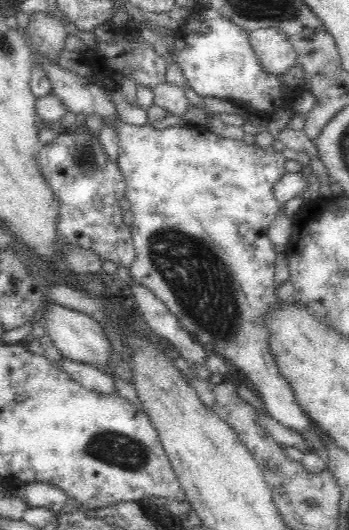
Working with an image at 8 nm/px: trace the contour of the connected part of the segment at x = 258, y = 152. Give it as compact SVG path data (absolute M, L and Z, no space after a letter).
M32 51L32 61L33 66L46 70L51 93L60 98L64 110L76 116L98 115L102 126L116 128L116 137L120 140L117 166L124 176L125 198L130 202L130 212L134 216L131 237L136 257L129 267L132 279L151 289L170 313L178 318L182 329L198 341L208 354L222 356L235 369L242 369L254 383L254 388L258 388L257 395L270 416L309 439L323 455L324 444L320 436L310 430L308 416L278 369L276 358L270 350L270 332L265 323L267 313L274 304L280 303L273 285L277 252L268 231L282 210L274 195L275 183L286 173L287 159L282 152L274 150L274 147L262 149L256 144L247 145L243 139L221 137L205 127L184 123L163 129L154 129L148 123L143 126L124 123L109 92L102 86L90 83L37 51Z

